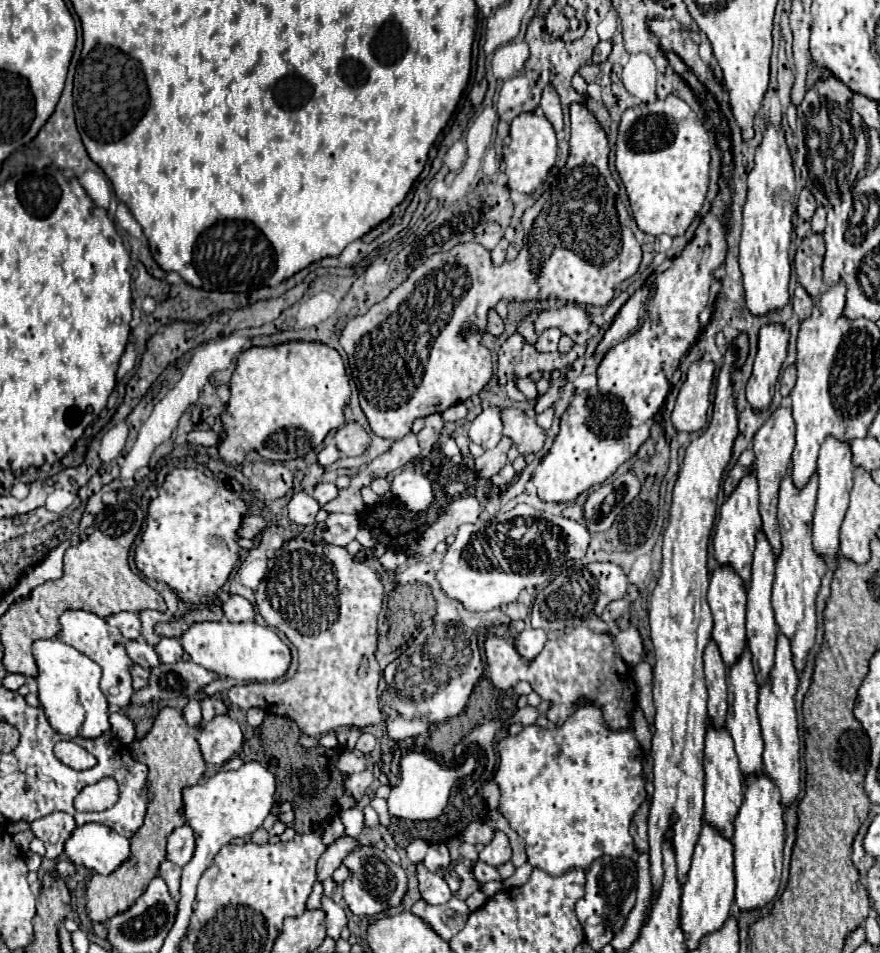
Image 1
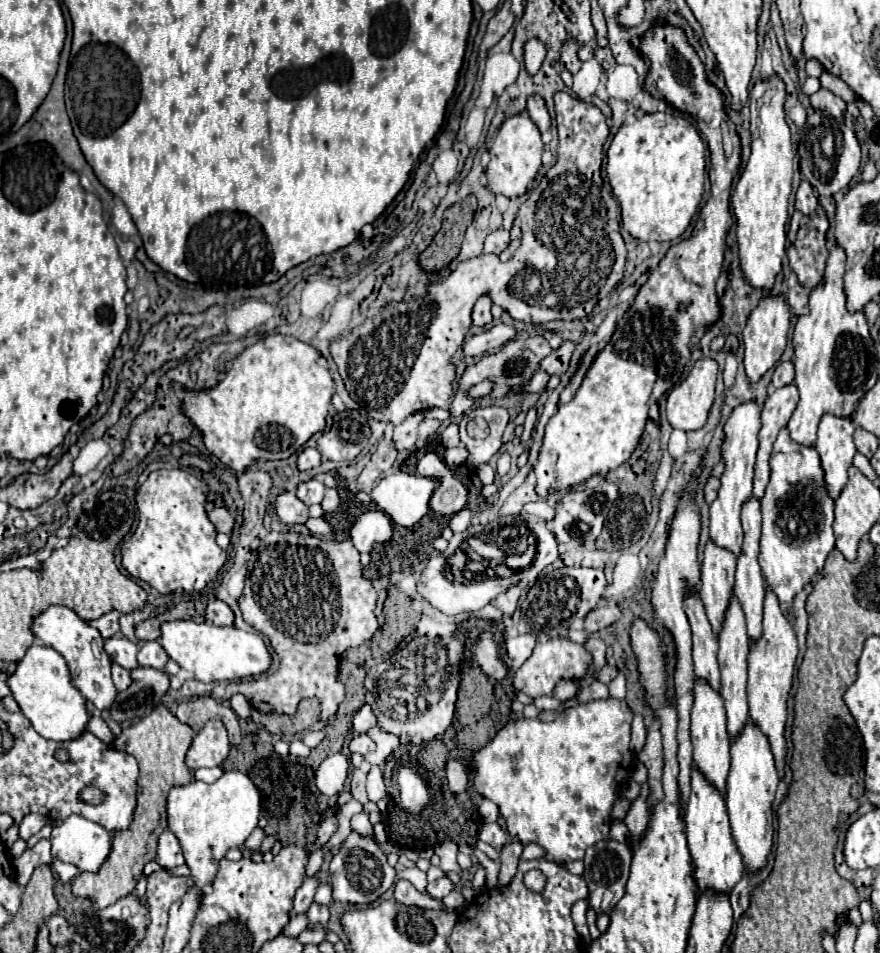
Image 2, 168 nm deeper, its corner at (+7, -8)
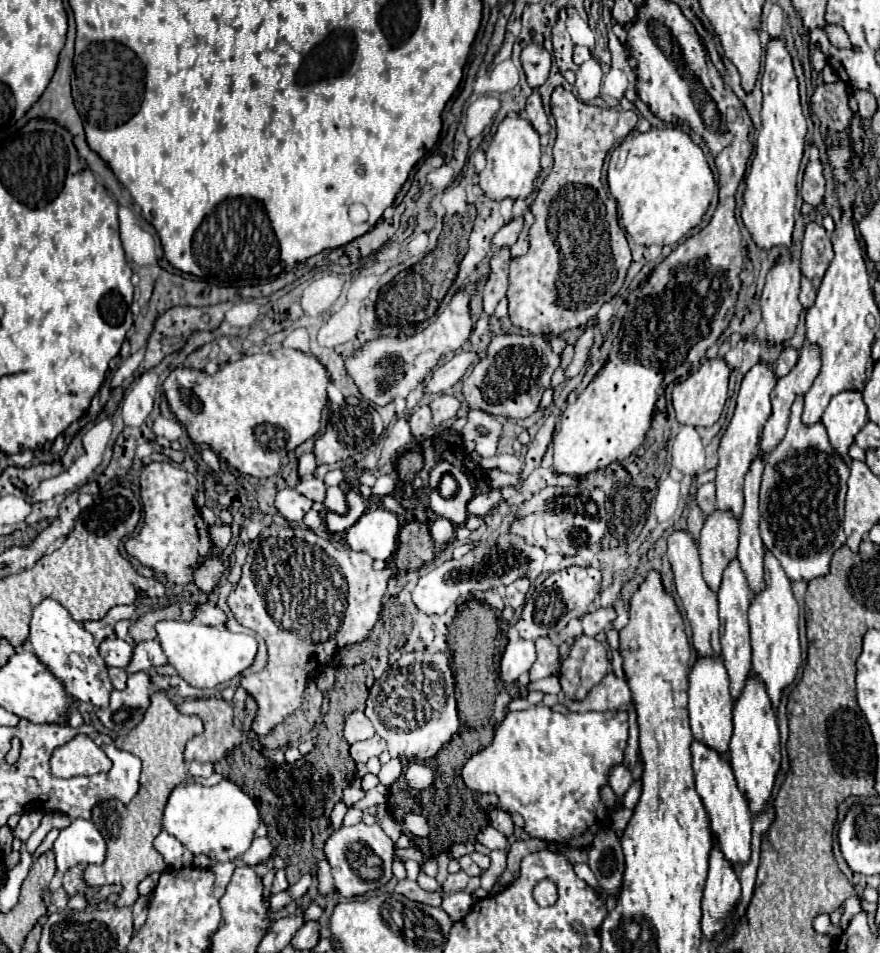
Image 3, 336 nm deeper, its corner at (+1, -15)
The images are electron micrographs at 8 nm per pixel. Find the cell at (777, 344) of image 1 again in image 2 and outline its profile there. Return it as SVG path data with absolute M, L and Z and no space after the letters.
M766 295L766 297L762 297L760 303L750 313L748 323L742 331L744 365L746 365L746 373L752 381L758 381L770 367L774 367L780 361L780 355L784 353L784 347L786 347L786 341L788 341L788 329L790 329L790 307L788 307L788 301L786 301L786 295Z

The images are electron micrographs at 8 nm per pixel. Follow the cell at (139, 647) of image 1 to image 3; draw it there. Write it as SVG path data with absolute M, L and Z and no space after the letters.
M106 638L104 642L100 642L98 650L108 666L118 666L118 668L126 668L126 664L130 664L130 656L134 652L132 646L120 638Z

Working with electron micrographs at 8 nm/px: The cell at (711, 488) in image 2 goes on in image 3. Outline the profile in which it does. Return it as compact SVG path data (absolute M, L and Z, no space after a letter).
M714 482L702 484L702 486L698 488L696 500L698 500L698 506L702 508L704 516L710 516L710 514L716 510L716 488L714 488Z

